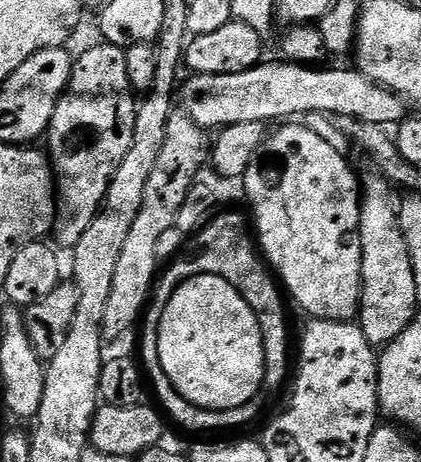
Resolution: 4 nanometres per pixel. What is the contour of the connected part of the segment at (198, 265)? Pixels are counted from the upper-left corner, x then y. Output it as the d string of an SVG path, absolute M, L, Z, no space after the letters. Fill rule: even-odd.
M218 214L212 221L204 224L203 230L200 232L200 235L202 234L202 247L193 247L189 252L186 250L184 254L174 258L166 266L170 266L166 271L164 268L160 272L159 278L156 280L151 292L151 298L143 312L145 328L141 331L141 355L139 354L139 359L143 364L144 374L151 384L151 391L157 394L158 401L156 400L156 402L160 404L164 414L174 424L181 420L181 403L185 398L177 392L175 385L171 385L167 373L163 373L163 365L159 361L159 337L157 336L157 330L161 324L163 309L167 309L175 289L179 289L179 285L183 285L188 279L193 279L197 275L217 275L219 272L225 271L226 278L229 275L265 275L270 270L263 262L262 252L251 234L251 227L247 219L247 224L245 224L245 219L241 215L220 215Z

